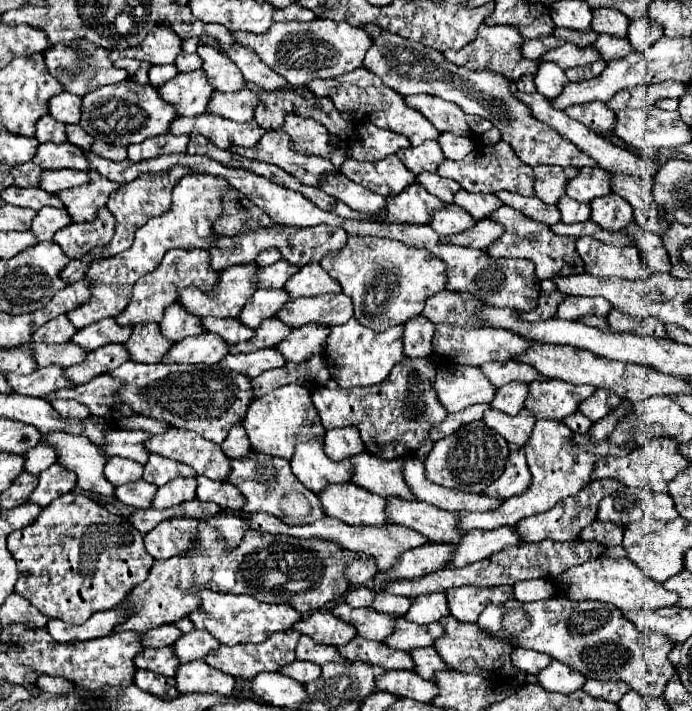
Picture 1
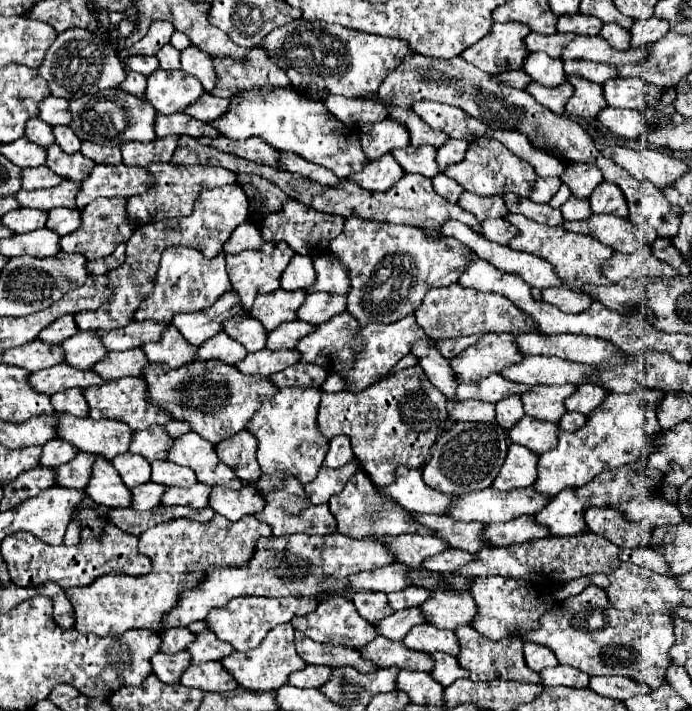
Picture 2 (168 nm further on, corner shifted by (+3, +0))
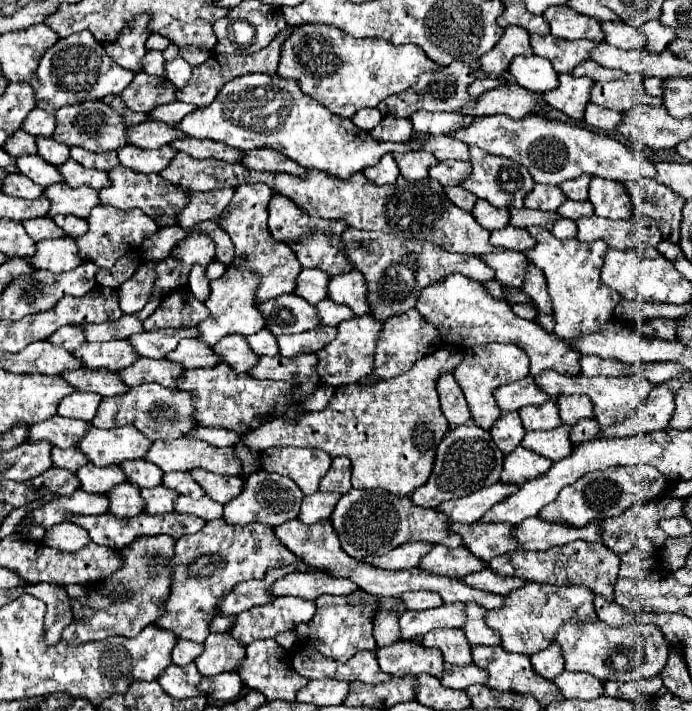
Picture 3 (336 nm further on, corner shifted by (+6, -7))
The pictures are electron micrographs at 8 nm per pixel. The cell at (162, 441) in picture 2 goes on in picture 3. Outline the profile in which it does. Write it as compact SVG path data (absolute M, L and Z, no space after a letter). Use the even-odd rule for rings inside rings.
M176 438L172 442L156 440L144 460L156 464L162 472L180 472L200 466L226 476L240 474L240 462L232 456L232 448L214 448L208 442L188 438Z

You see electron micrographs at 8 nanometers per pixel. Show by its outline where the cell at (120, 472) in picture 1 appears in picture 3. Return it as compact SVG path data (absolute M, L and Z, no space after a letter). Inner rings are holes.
M124 460L120 468L124 470L126 480L130 484L136 484L138 488L154 488L162 480L160 468L156 468L154 464L148 464L146 460Z

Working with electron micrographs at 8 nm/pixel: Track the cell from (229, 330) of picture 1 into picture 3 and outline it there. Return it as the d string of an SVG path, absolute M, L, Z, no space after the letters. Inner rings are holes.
M262 328L260 332L252 334L252 336L246 336L250 348L254 354L262 356L276 356L278 354L278 344L276 344L276 338L272 336L272 332L268 332L268 328Z

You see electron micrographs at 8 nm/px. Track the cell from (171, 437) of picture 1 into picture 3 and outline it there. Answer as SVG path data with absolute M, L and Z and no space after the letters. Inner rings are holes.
M192 468L190 474L204 488L206 496L210 496L220 504L238 496L244 486L244 480L240 476L222 476L216 472L208 472L204 468Z

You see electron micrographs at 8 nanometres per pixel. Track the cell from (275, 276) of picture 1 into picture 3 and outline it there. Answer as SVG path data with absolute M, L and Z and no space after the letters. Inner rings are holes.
M302 268L302 272L296 278L294 294L308 300L310 304L316 304L326 298L326 286L328 286L326 272L320 272L318 268Z

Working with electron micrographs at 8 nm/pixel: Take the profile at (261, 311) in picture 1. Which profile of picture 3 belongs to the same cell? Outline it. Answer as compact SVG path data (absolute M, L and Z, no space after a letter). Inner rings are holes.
M294 294L278 296L260 304L260 312L266 320L266 328L274 336L306 332L318 326L314 306Z

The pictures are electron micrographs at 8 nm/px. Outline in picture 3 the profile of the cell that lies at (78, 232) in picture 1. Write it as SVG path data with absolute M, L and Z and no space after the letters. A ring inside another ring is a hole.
M96 206L96 208L92 208L86 222L88 222L88 232L84 236L76 238L78 256L94 262L100 268L112 268L112 264L120 256L126 256L132 250L136 250L146 238L150 238L158 230L156 222L138 208L118 210L114 206Z

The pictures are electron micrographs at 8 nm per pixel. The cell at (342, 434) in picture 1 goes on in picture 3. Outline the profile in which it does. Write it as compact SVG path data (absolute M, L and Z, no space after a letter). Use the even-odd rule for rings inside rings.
M338 456L332 460L332 466L328 470L328 474L322 478L320 482L320 490L334 490L334 492L340 492L340 494L346 494L352 484L350 484L350 460L344 458L344 456Z

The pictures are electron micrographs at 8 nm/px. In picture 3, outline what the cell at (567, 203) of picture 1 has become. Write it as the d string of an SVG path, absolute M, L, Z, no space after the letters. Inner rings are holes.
M566 200L558 210L556 210L560 216L564 218L570 218L570 220L578 220L578 218L584 218L584 216L592 216L594 214L594 208L588 200L584 202L574 202L574 200Z

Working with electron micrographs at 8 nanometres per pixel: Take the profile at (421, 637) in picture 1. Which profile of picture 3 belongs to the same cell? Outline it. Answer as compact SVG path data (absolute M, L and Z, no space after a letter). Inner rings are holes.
M436 628L422 636L420 646L424 648L438 648L444 656L444 662L454 666L468 666L472 662L470 644L460 632L460 628Z

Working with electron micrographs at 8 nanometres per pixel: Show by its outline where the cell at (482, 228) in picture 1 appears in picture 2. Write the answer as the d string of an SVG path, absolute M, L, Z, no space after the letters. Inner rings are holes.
M487 219L481 225L481 235L501 245L507 245L517 233L519 231L515 229L515 225L511 225L507 219Z

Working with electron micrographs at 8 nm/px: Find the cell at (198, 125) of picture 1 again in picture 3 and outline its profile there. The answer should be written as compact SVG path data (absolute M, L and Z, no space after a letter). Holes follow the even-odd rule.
M150 118L142 124L132 126L132 132L128 132L128 140L132 140L132 144L138 148L162 148L180 138L186 138L182 130Z

